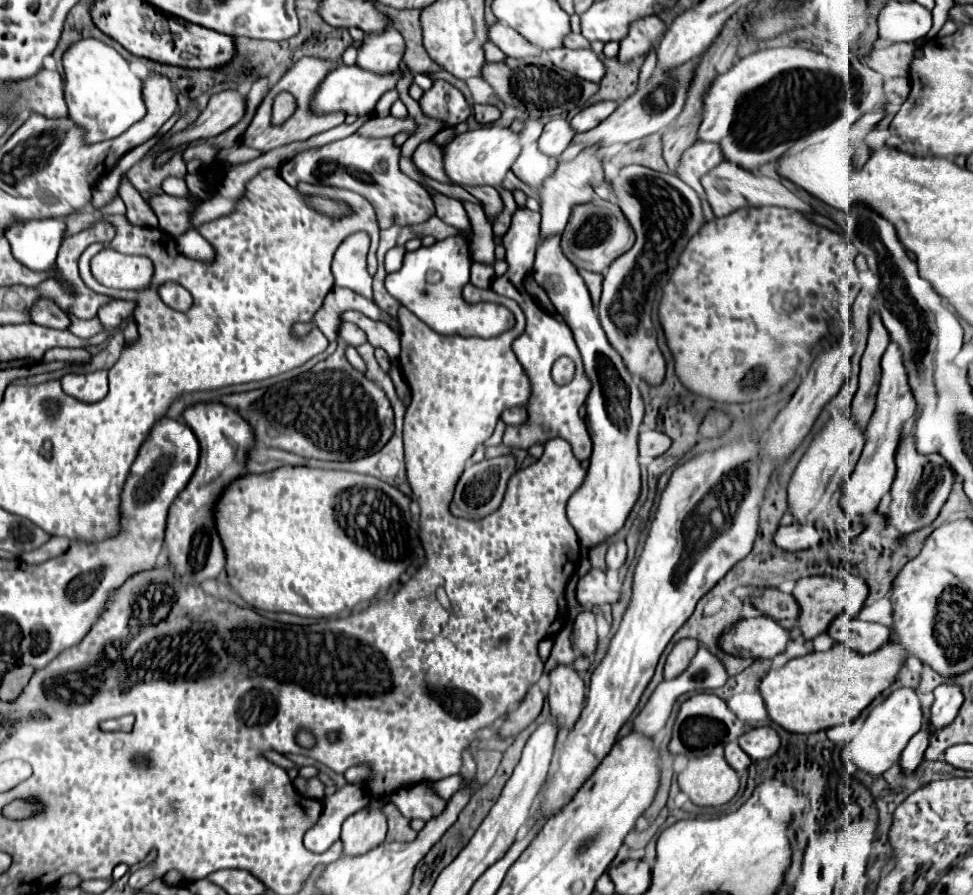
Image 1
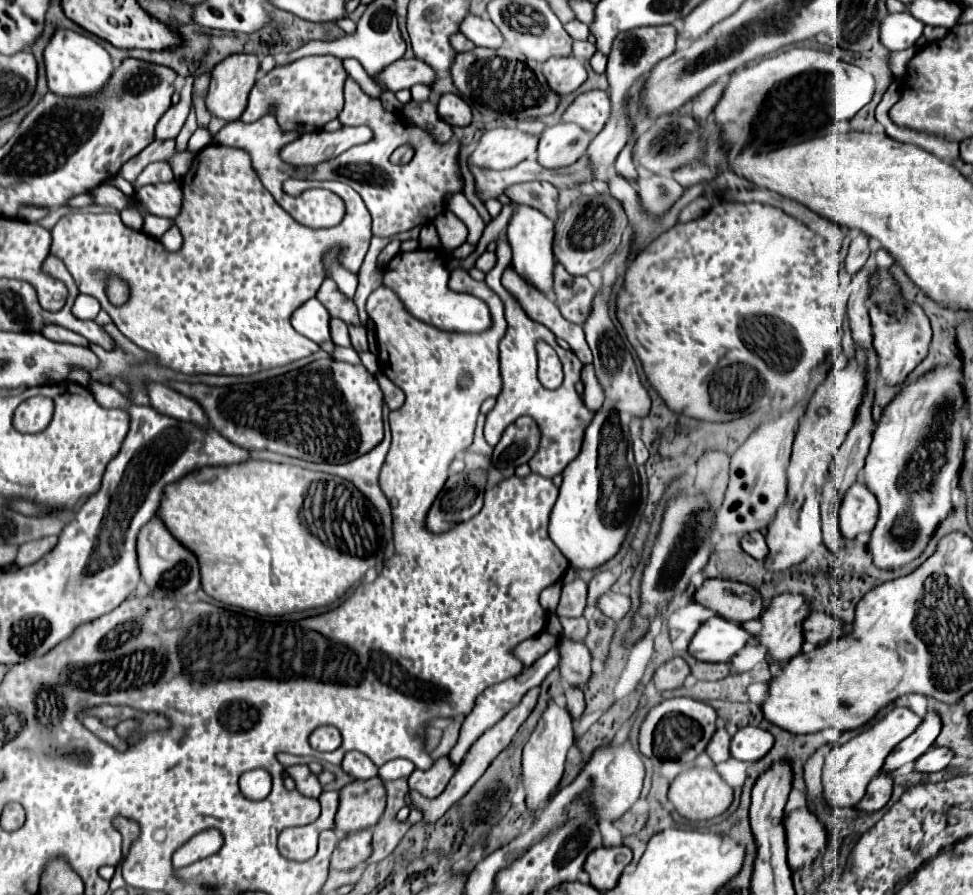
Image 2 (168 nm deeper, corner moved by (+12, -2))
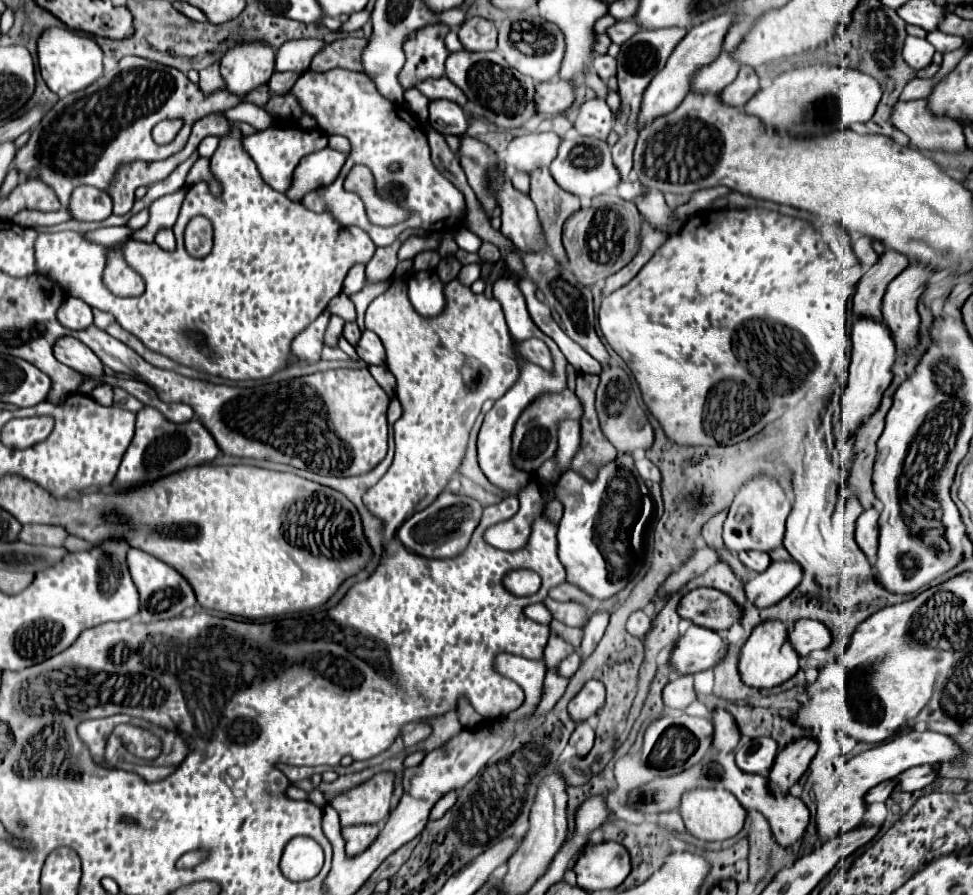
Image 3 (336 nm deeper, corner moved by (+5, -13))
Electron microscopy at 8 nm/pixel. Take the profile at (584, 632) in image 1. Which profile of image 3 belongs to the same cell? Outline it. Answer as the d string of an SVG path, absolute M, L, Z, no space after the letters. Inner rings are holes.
M587 680L585 686L577 692L577 696L571 700L569 706L569 714L571 718L575 718L575 722L587 720L589 716L593 716L601 704L605 702L605 686L599 680Z

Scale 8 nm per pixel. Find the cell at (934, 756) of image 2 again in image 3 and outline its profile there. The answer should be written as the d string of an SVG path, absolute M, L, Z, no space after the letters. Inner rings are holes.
M929 764L915 766L897 776L897 788L901 788L903 792L915 792L915 790L929 786L935 778L937 778L937 772L933 770L933 766Z

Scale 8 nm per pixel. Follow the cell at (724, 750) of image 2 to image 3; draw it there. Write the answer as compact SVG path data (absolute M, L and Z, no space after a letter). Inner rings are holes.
M719 708L713 712L713 724L715 724L715 740L713 740L715 750L725 752L725 754L733 752L739 744L739 738L741 738L733 716Z

